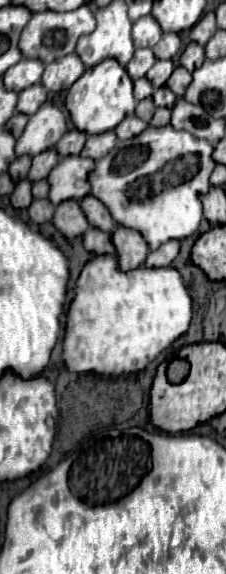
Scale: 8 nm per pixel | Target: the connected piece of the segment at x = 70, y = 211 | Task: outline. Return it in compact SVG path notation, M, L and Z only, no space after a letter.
M66 200L64 204L58 204L52 222L66 238L82 236L90 226L76 200Z

